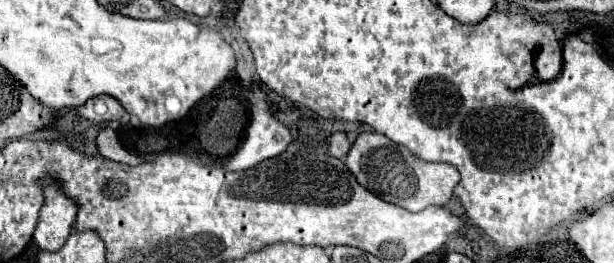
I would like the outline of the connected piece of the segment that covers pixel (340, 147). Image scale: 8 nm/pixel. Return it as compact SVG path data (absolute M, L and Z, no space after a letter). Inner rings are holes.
M336 132L336 134L332 134L332 138L330 138L330 146L328 146L330 156L334 156L334 158L344 158L344 156L348 154L348 150L350 150L350 142L348 142L346 134L344 134L344 132Z

